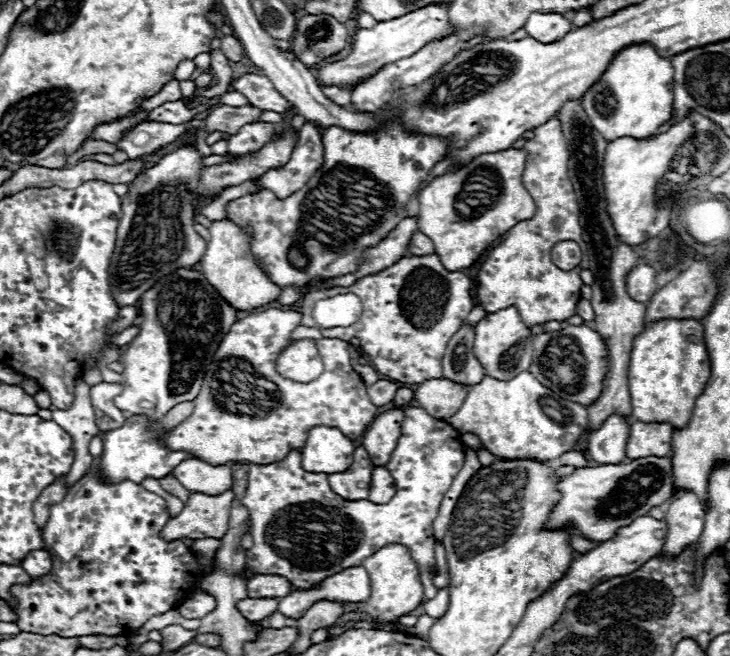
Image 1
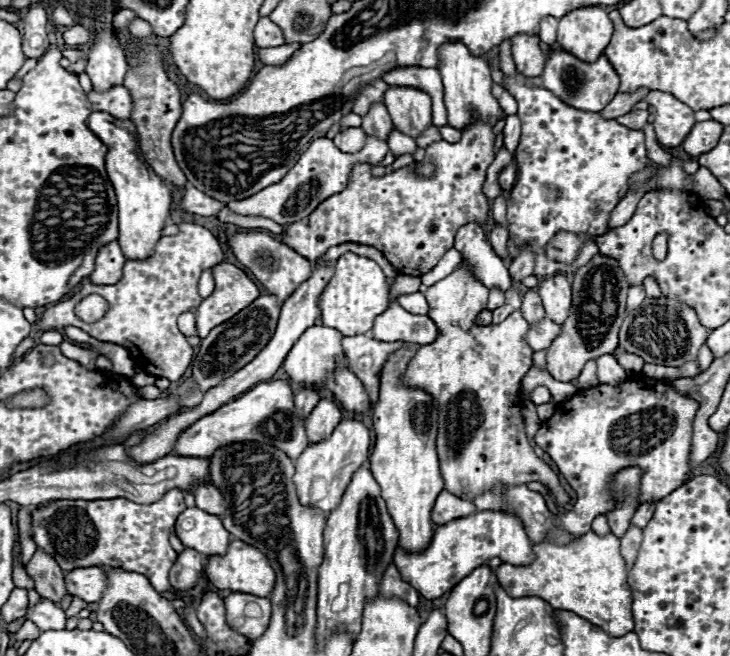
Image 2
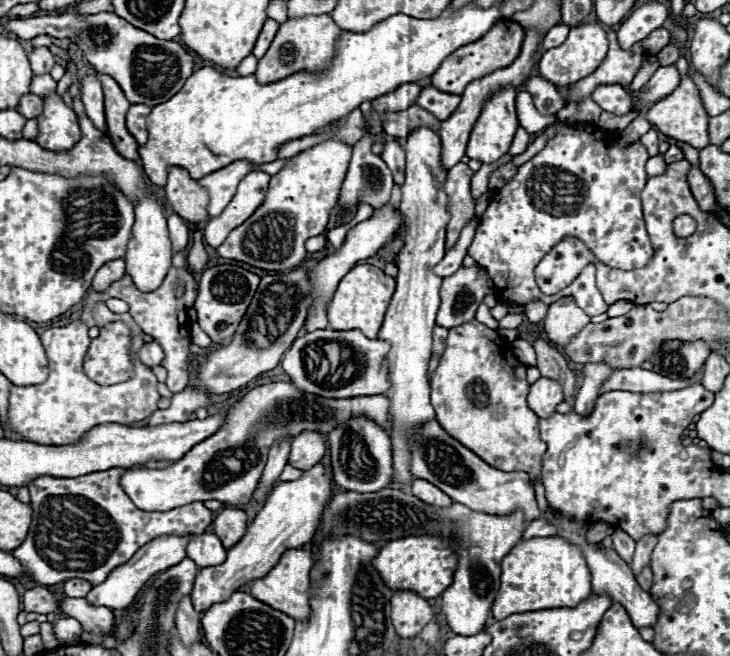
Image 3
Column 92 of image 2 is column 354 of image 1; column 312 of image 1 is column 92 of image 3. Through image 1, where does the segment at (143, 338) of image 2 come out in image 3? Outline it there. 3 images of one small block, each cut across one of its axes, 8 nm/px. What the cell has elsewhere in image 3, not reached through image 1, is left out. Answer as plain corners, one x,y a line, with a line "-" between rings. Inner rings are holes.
186,266
184,268
170,268
166,280
162,282
162,286
154,292
140,292
132,278
126,274
122,280
116,280
108,290
104,292
88,292
88,296
84,298
84,304
82,304
82,316
80,320
84,322
88,316
90,316
90,310
94,306
94,302
98,300
108,300
108,298
120,298
124,302
128,302
130,306
130,316
134,318
134,322
142,328
144,334
152,336
154,342
158,342
164,350
164,362
162,366
168,370
168,380
166,380
166,386
170,388
172,394
178,394
180,390
184,390
188,386
188,354
190,354
190,332
188,332
188,308
194,306
194,300
198,296
198,282
192,274
192,270
188,270
-
178,280
184,280
184,286
186,286
186,292
182,296
182,300
176,300
174,298
174,284

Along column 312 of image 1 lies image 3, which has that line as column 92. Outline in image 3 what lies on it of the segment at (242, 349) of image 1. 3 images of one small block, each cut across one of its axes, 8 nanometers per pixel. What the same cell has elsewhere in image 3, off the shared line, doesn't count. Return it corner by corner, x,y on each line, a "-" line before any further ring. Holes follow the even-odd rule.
74,320
62,328
50,328
40,338
48,356
48,380
36,386
10,386
10,406
8,406
8,428
22,434
28,442
44,446
64,446
68,442
78,442
84,430
104,422
134,424
148,418
158,410
160,394
156,392
156,376
138,360
138,348
144,344
140,338
142,330
134,324
134,342
130,356
134,362
134,376
118,386
104,388
84,374
82,362
90,348
90,336
84,322
-
44,432
72,432
72,434
44,434

